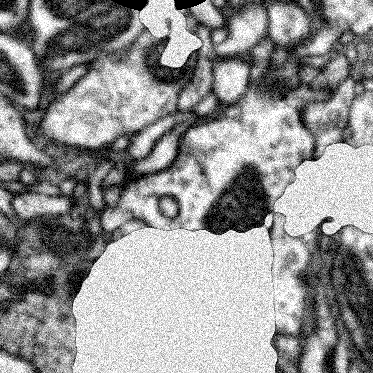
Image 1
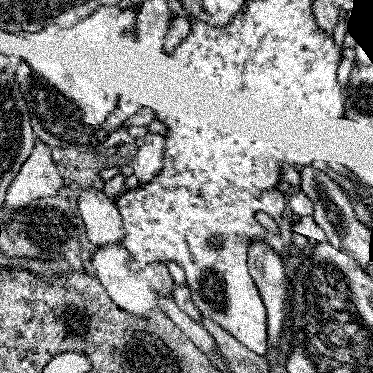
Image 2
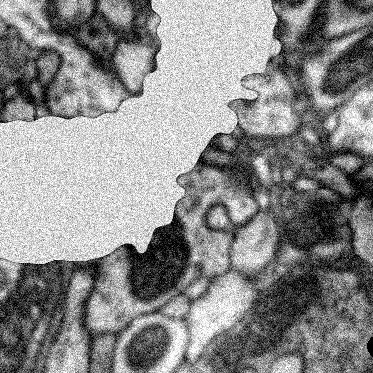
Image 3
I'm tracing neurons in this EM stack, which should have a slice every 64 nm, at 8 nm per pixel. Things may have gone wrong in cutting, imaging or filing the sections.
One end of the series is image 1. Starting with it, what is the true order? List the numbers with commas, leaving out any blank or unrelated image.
1, 3, 2

